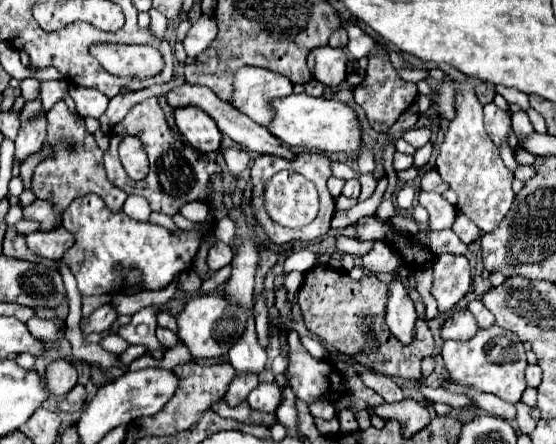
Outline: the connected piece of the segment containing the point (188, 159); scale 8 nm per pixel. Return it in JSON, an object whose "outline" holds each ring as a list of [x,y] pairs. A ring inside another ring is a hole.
{"outline":[[[148,98],[140,104],[136,104],[126,118],[116,124],[110,132],[110,148],[104,152],[104,158],[118,158],[118,144],[122,140],[122,136],[126,134],[138,134],[140,140],[144,142],[144,148],[148,152],[148,160],[150,160],[150,174],[148,178],[134,182],[132,178],[128,178],[128,174],[122,172],[122,168],[114,168],[108,178],[122,188],[128,194],[138,194],[144,196],[150,202],[150,208],[154,212],[162,212],[168,216],[174,216],[180,212],[180,208],[192,200],[208,200],[212,198],[212,184],[210,178],[212,174],[216,174],[218,164],[216,162],[206,162],[202,160],[194,150],[184,150],[186,146],[182,142],[178,142],[170,130],[166,122],[158,120],[158,112],[156,112],[156,98]]]}

